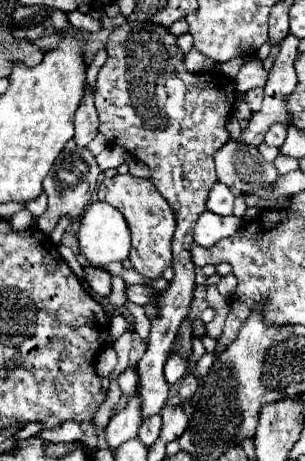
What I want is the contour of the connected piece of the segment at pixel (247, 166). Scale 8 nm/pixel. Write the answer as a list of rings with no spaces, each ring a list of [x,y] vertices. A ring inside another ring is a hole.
[[[233,138],[215,152],[213,162],[217,166],[217,180],[223,184],[237,184],[241,192],[257,190],[279,176],[275,166],[263,160],[255,146]]]

